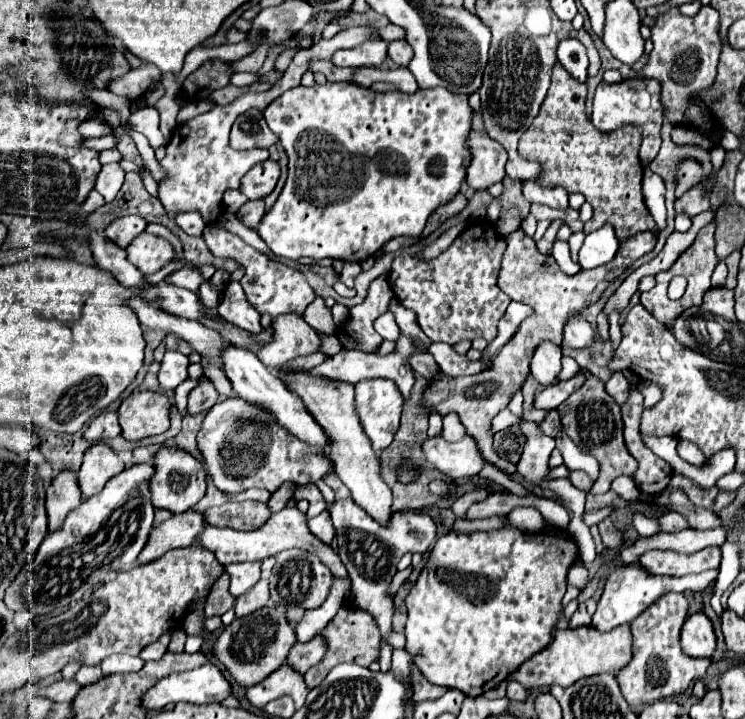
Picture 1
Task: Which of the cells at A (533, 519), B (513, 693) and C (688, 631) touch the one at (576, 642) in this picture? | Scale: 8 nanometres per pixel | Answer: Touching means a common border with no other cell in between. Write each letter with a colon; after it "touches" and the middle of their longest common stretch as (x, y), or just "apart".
A: apart
B: touches (519, 681)
C: apart

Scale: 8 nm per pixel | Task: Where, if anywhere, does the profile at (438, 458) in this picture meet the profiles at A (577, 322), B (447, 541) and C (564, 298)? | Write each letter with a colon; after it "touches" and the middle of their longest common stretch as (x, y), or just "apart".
A: apart
B: apart
C: touches (477, 443)

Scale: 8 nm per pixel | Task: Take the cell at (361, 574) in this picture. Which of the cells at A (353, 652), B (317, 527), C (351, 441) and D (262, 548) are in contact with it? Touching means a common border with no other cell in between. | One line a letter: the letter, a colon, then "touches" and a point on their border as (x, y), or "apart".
A: touches (376, 626)
B: touches (332, 522)
C: touches (369, 513)
D: touches (343, 564)

